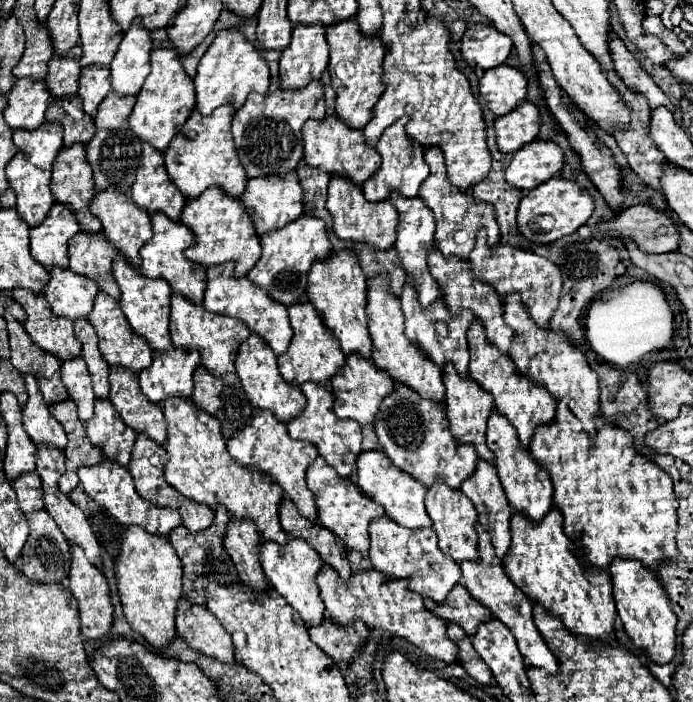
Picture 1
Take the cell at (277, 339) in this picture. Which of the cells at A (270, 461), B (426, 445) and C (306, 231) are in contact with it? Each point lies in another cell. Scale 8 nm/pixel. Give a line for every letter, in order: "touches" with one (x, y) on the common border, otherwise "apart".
A: apart
B: apart
C: touches (266, 292)

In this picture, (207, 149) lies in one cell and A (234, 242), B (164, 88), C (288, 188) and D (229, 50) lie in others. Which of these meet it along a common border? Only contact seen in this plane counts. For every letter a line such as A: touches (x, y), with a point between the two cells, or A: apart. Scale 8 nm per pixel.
A: touches (219, 188)
B: touches (178, 132)
C: touches (245, 188)
D: touches (214, 110)

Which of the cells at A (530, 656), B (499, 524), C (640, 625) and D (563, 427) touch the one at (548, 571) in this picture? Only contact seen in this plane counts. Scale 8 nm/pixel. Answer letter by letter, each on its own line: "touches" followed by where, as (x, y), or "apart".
A: touches (515, 584)
B: touches (510, 535)
C: touches (612, 595)
D: touches (576, 542)

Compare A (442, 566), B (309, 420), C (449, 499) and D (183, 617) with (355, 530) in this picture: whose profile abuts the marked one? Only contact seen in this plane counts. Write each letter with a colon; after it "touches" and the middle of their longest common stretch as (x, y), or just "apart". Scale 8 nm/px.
A: touches (368, 533)
B: touches (333, 468)
C: apart
D: apart

